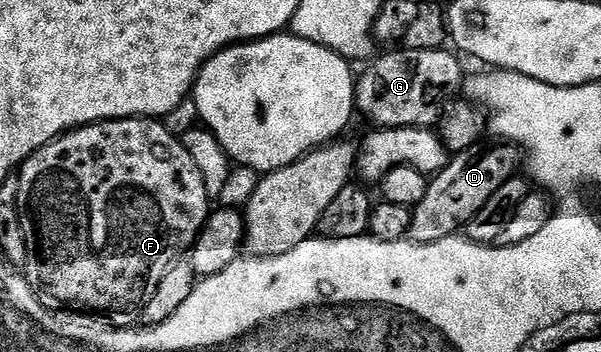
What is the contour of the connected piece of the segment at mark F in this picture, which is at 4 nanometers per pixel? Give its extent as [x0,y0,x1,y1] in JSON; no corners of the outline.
[17,117,213,327]

